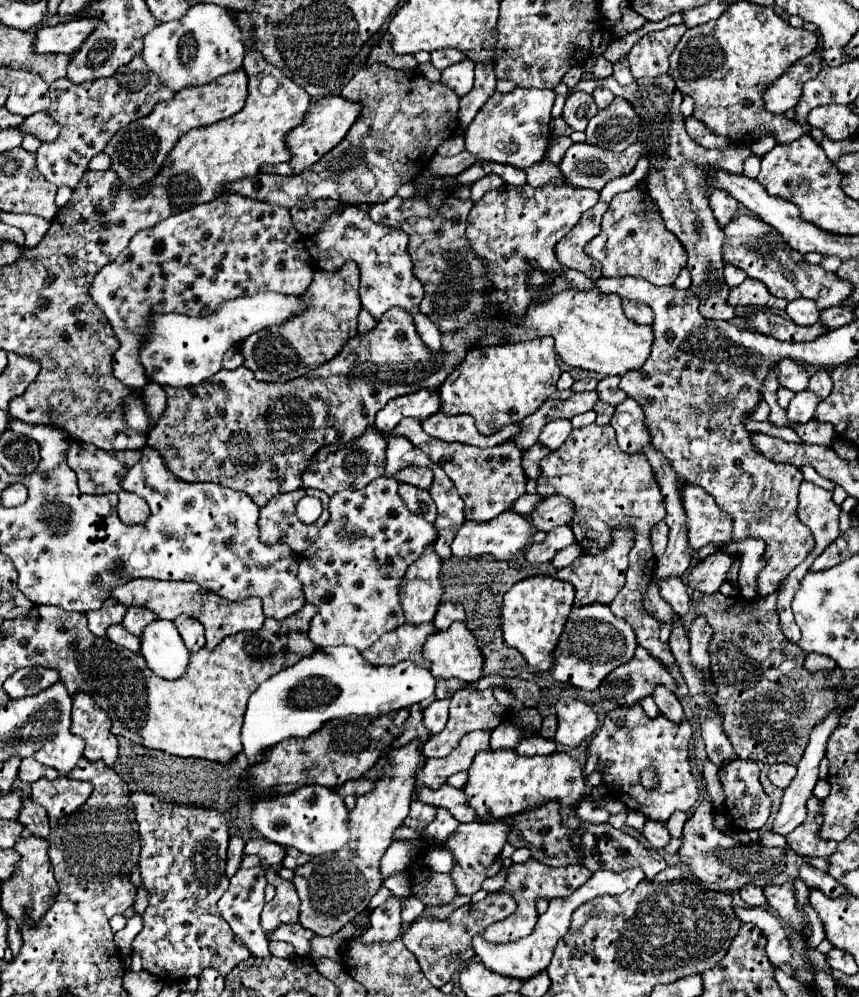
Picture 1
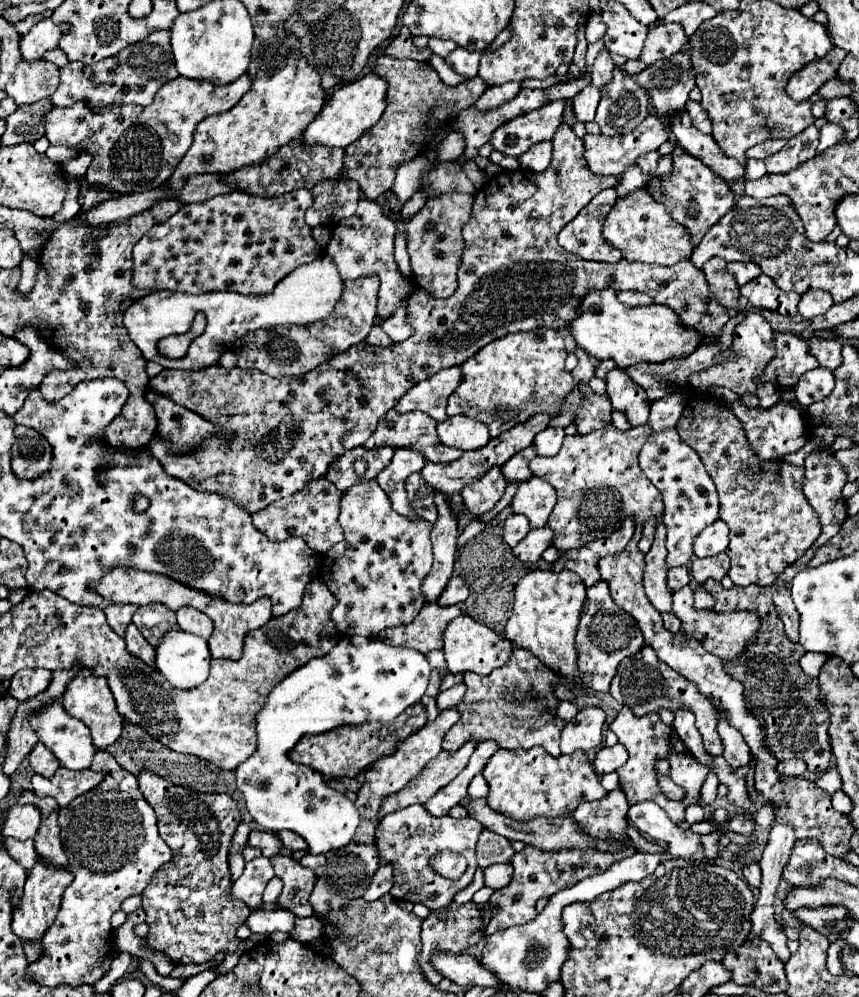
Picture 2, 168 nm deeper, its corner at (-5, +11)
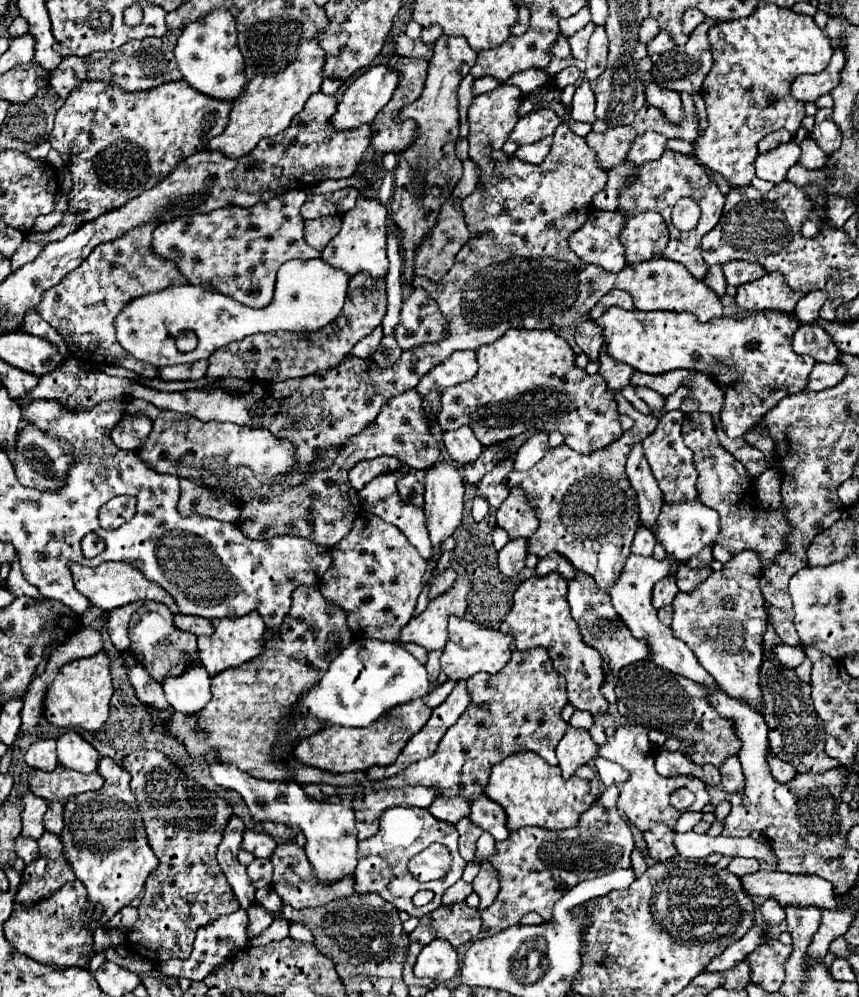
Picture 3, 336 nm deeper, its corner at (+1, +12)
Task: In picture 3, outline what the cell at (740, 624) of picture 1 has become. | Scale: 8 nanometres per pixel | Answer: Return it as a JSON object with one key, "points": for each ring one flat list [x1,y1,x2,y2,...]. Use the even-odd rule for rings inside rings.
{"points":[[768,623,762,643,764,659,760,665,760,687,762,687,762,713,768,723,768,741,772,747,772,755,792,763,800,773,826,773,838,767,840,763,824,753,824,723,814,711,810,685,802,683,794,669,782,667,780,663,774,663,770,659,778,643,782,641,778,639,774,627]]}

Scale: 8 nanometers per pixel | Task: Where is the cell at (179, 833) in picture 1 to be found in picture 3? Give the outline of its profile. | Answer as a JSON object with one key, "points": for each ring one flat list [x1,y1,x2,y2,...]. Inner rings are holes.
{"points":[[134,751,122,767,132,775,130,787,142,811,150,847,160,859,156,871,146,879,144,897,138,905,140,917,126,937,126,947,156,965,174,957,188,959,200,927,240,909,216,861,216,849,232,817,232,807,214,791,184,775,160,751]]}

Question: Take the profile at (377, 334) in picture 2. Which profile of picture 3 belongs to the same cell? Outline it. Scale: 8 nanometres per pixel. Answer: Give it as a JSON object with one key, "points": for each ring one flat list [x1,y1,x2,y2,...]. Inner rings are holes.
{"points":[[384,335,376,353,374,353,374,361,380,367,392,367,400,359,400,353,402,353,402,349,398,349,396,339,392,335]]}

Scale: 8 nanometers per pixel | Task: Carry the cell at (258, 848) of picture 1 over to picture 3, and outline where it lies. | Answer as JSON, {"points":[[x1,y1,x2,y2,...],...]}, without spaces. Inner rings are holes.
{"points":[[244,831,244,841,242,849,250,851,254,857,270,857,272,851,276,849,276,839,266,835,264,831]]}

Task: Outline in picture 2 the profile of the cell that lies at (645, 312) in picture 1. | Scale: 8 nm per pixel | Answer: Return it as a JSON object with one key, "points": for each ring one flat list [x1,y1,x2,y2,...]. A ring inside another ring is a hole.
{"points":[[628,290,628,292,616,292,618,300,626,306,648,306,652,304,652,298,648,294,642,294,642,292,634,292,634,290]]}

